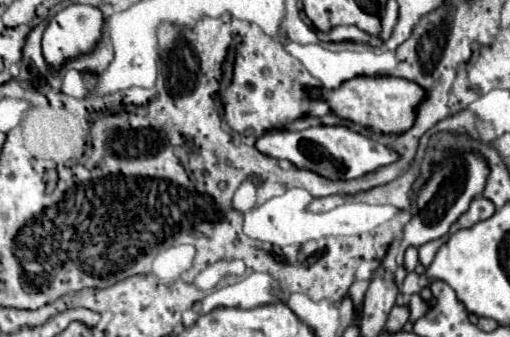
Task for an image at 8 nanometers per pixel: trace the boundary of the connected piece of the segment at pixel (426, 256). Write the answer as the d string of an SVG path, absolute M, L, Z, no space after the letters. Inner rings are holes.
M445 235L445 237L443 237L443 239L439 239L439 241L431 241L431 243L425 243L425 245L421 245L421 247L419 247L419 263L421 263L423 267L429 267L429 265L431 265L431 261L433 261L433 257L435 257L437 247L439 247L441 243L445 243L445 241L447 241L447 237L449 237L449 235Z

